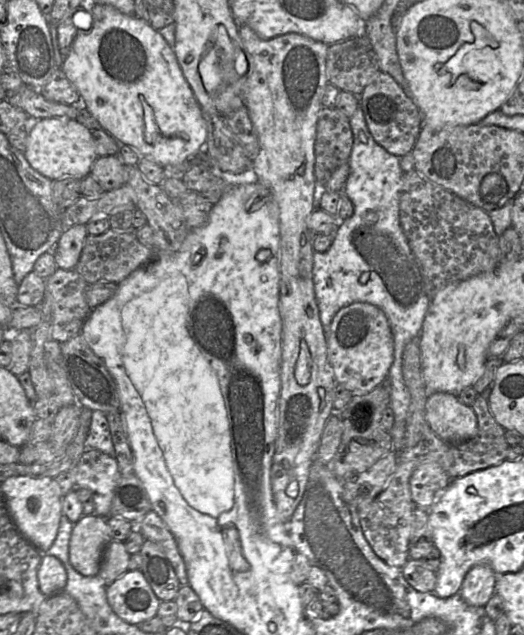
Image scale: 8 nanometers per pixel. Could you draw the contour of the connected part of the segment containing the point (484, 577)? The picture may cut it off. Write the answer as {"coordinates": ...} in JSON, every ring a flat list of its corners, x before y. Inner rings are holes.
{"coordinates":[[478,564,467,572,459,593,467,604,485,607,495,593,496,582,493,569,488,564]]}

